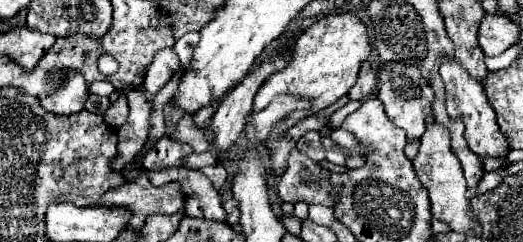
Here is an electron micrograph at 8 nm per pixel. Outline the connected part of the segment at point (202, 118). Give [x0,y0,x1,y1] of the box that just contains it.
[193,106,215,128]

